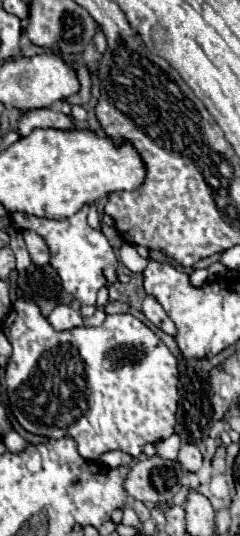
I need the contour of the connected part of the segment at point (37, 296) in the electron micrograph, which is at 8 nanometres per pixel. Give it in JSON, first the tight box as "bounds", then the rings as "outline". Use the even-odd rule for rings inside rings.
{"bounds":[23,265,63,317],"outline":[[[31,265],[27,269],[23,297],[39,305],[45,317],[61,303],[61,295],[63,295],[63,287],[61,287],[59,275],[51,269],[51,265],[45,265],[45,267]]]}

